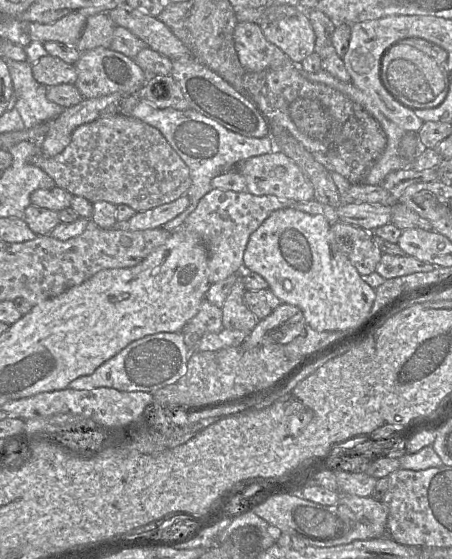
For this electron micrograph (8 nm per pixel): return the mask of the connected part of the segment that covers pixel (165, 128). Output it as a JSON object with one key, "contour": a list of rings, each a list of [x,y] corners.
{"contour":[[[140,100],[129,115],[159,130],[189,169],[191,185],[186,193],[189,205],[184,212],[161,226],[169,232],[180,227],[184,220],[195,210],[200,199],[212,189],[211,180],[225,172],[228,166],[243,163],[250,158],[269,154],[276,150],[269,136],[263,138],[245,137],[227,130],[215,121],[191,109],[158,108]]]}

